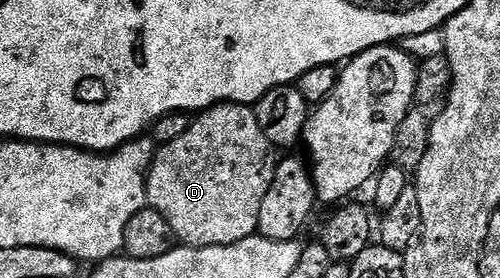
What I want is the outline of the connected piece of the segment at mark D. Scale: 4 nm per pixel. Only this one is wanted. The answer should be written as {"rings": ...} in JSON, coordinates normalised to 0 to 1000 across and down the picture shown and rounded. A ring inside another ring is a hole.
{"rings":[[[452,363],[448,378],[424,378],[420,392],[404,392],[380,432],[374,471],[366,471],[366,486],[358,486],[358,500],[342,500],[342,514],[320,525],[308,547],[298,629],[290,644],[290,705],[296,748],[318,759],[318,773],[326,773],[326,788],[334,788],[348,856],[364,885],[382,892],[444,888],[446,878],[474,874],[480,863],[494,860],[496,849],[514,838],[518,745],[526,745],[526,712],[534,705],[534,687],[542,687],[542,658],[546,655],[556,583],[556,568],[552,561],[546,565],[546,550],[550,554],[548,522],[538,511],[534,486],[526,486],[526,468],[518,460],[512,388],[496,378],[472,378]]]}

